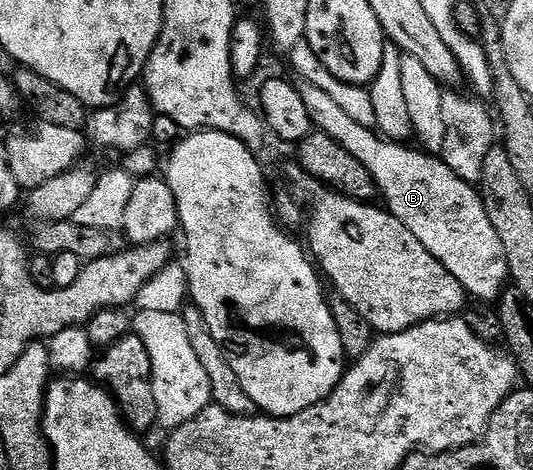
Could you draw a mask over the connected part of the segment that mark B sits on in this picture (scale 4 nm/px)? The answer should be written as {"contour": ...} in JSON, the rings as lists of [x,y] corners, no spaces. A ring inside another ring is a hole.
{"contour":[[[304,81],[298,83],[298,88],[301,100],[305,102],[305,112],[309,112],[311,117],[312,127],[318,133],[335,140],[345,152],[349,152],[349,156],[353,156],[353,160],[365,167],[375,182],[378,197],[387,201],[384,202],[385,209],[397,220],[401,220],[401,224],[405,224],[405,228],[409,228],[409,232],[413,232],[413,236],[417,236],[421,244],[425,244],[427,251],[463,285],[472,299],[483,304],[494,303],[508,285],[509,275],[505,248],[501,248],[501,239],[497,237],[493,224],[489,224],[489,216],[483,207],[480,191],[472,183],[461,180],[457,172],[453,172],[444,164],[442,157],[432,156],[419,148],[410,150],[410,145],[387,141],[374,129],[357,124],[321,88]]]}

